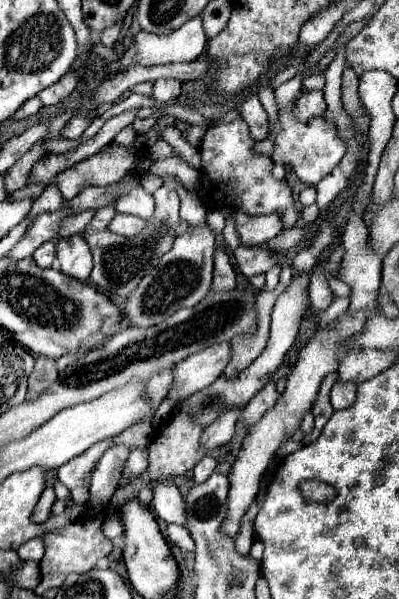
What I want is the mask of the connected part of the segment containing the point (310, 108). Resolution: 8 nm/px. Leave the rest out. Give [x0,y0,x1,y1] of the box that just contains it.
[294,91,326,122]

